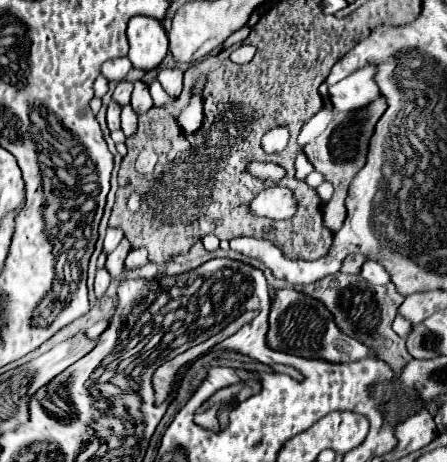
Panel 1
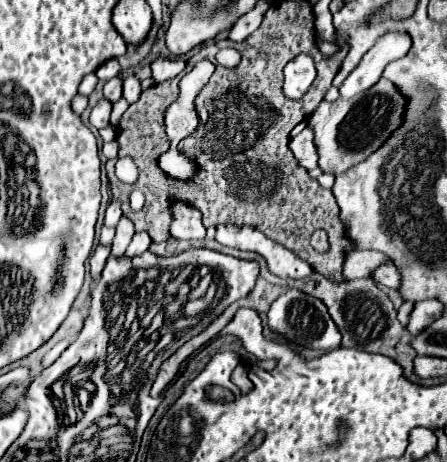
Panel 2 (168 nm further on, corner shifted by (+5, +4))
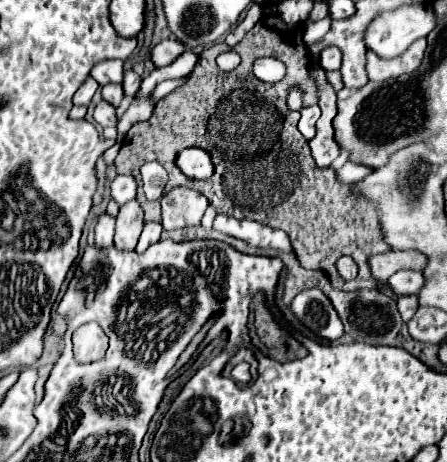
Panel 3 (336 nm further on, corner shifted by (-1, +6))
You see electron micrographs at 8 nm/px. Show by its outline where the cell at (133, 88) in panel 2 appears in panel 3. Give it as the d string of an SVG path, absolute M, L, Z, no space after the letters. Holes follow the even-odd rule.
M132 69L126 71L124 73L124 83L122 83L126 97L134 97L138 93L138 89L140 89L140 83L142 83L142 77L138 73L134 73Z

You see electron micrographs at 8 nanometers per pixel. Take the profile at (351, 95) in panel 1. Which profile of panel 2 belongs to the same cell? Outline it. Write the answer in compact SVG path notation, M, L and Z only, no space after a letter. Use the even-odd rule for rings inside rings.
M384 33L376 44L362 57L360 65L340 87L340 97L350 99L368 87L372 87L382 76L390 61L404 57L410 49L410 37L406 33Z

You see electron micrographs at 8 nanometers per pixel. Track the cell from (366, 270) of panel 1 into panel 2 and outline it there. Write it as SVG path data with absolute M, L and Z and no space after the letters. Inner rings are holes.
M388 263L388 265L384 265L384 267L378 267L378 269L372 273L372 279L374 279L376 283L380 283L380 285L386 285L386 287L394 289L394 291L400 289L400 271L398 271L392 263Z

